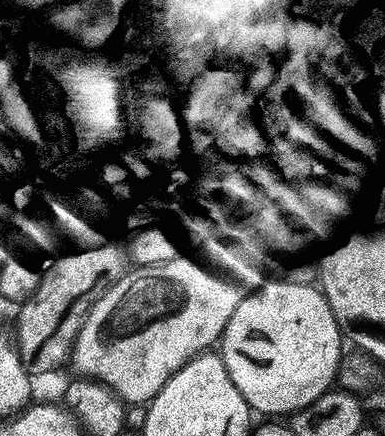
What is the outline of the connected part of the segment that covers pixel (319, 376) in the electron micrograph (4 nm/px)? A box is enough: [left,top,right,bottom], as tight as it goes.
[220,279,344,415]

